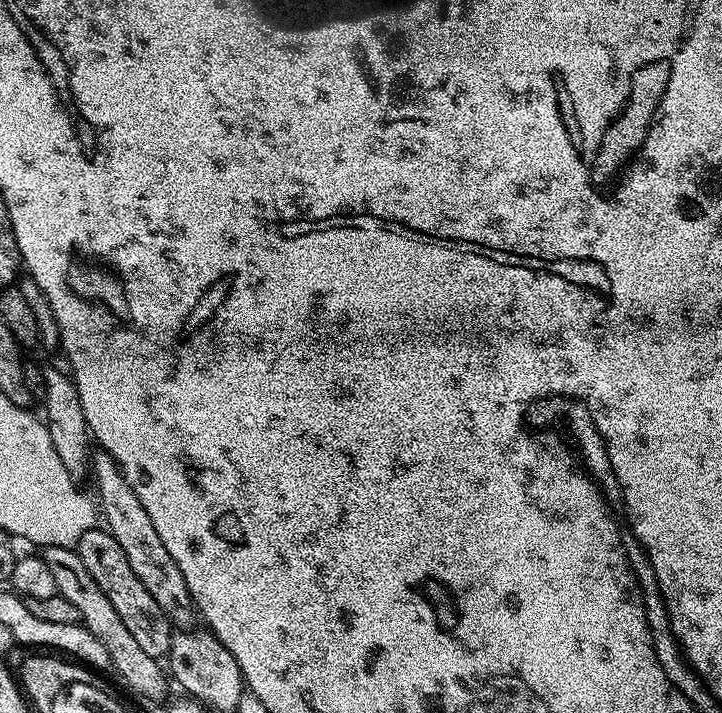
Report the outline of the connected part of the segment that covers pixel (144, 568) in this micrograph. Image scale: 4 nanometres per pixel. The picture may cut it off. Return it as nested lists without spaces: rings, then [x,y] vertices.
[[[101,450],[93,451],[90,456],[90,472],[93,477],[96,475],[95,495],[98,497],[98,508],[102,513],[103,523],[118,542],[118,546],[122,546],[134,574],[138,574],[142,586],[146,586],[146,590],[154,594],[154,602],[162,606],[162,610],[173,623],[180,626],[191,625],[188,623],[192,620],[190,614],[192,615],[194,608],[192,597],[188,595],[188,587],[182,578],[182,570],[178,570],[178,562],[170,558],[170,550],[166,550],[162,538],[158,538],[158,530],[154,530],[150,514],[146,514],[142,502],[138,502],[138,494],[134,494],[130,482],[126,482],[118,462],[114,462],[110,454]]]

